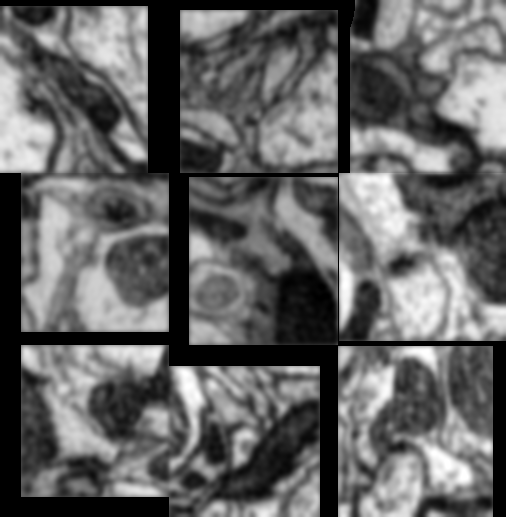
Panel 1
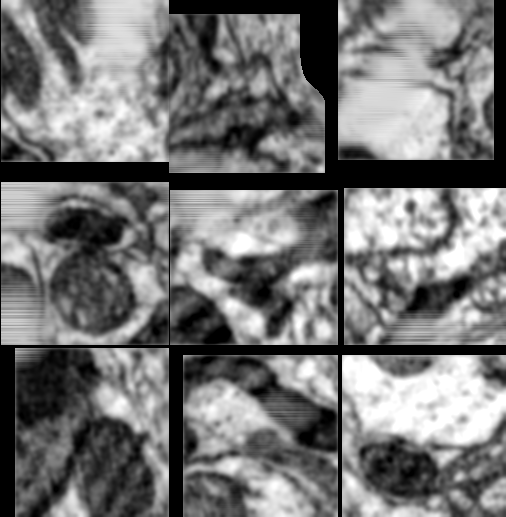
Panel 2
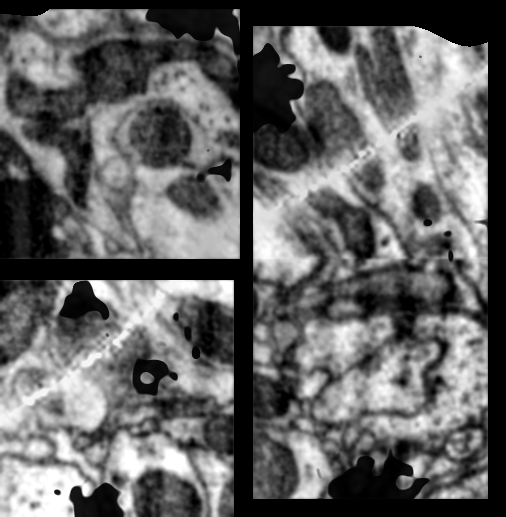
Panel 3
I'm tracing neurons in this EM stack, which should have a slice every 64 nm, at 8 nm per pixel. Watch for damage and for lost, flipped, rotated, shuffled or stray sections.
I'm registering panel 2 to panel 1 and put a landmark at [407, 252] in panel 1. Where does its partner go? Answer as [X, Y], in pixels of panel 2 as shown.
[21, 490]

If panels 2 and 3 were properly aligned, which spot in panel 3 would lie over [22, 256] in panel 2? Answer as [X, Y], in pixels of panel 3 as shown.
[183, 461]

